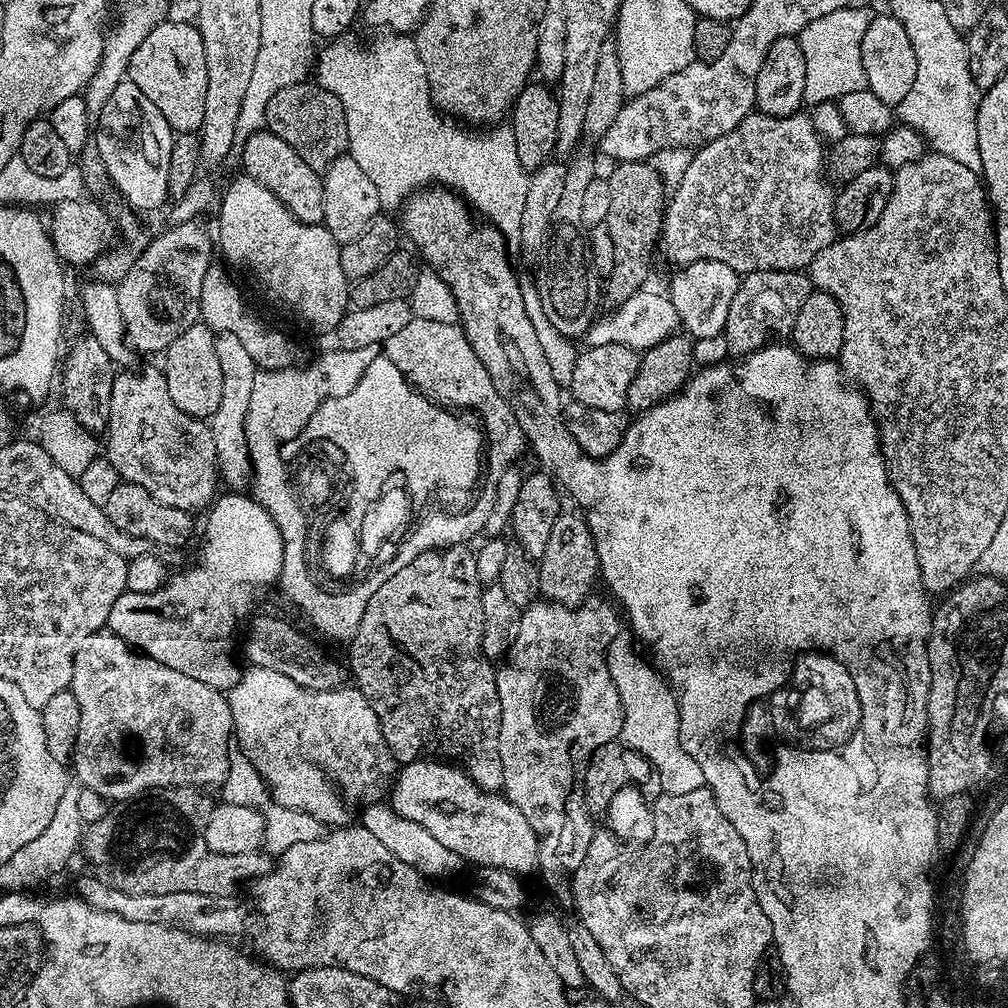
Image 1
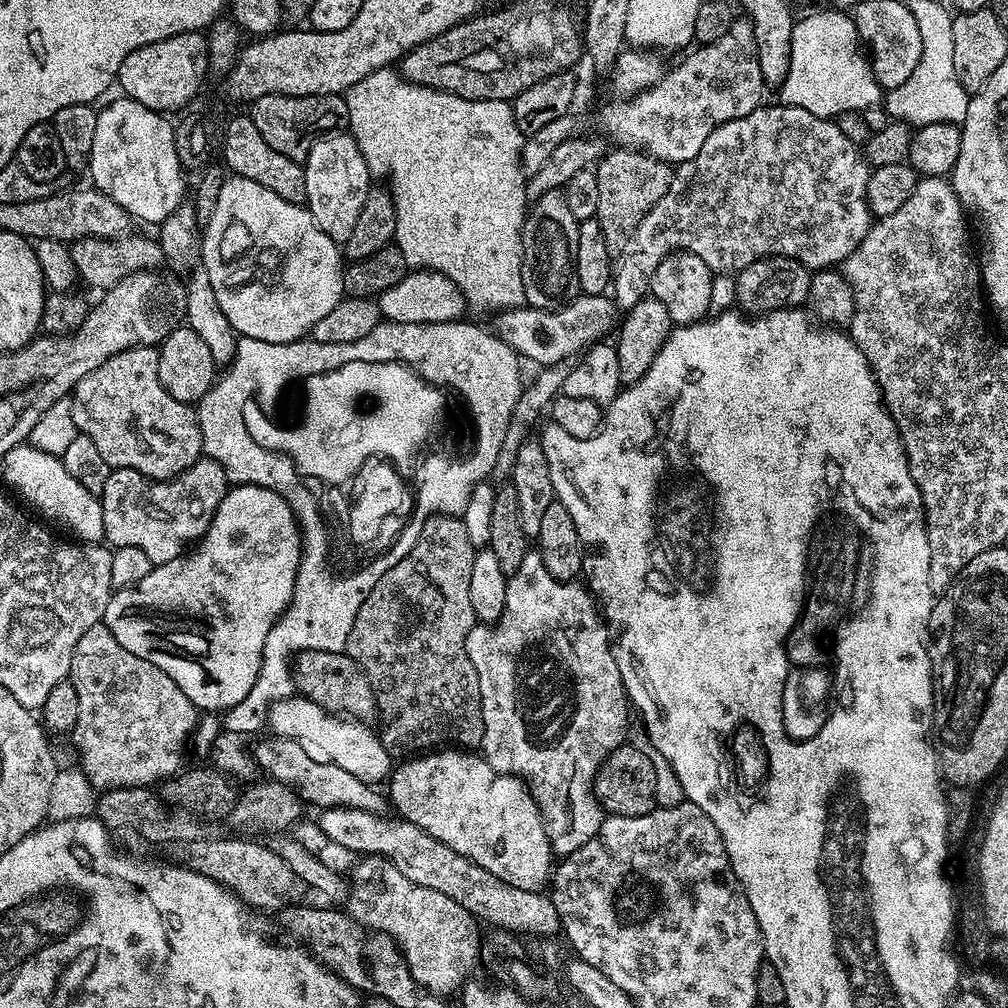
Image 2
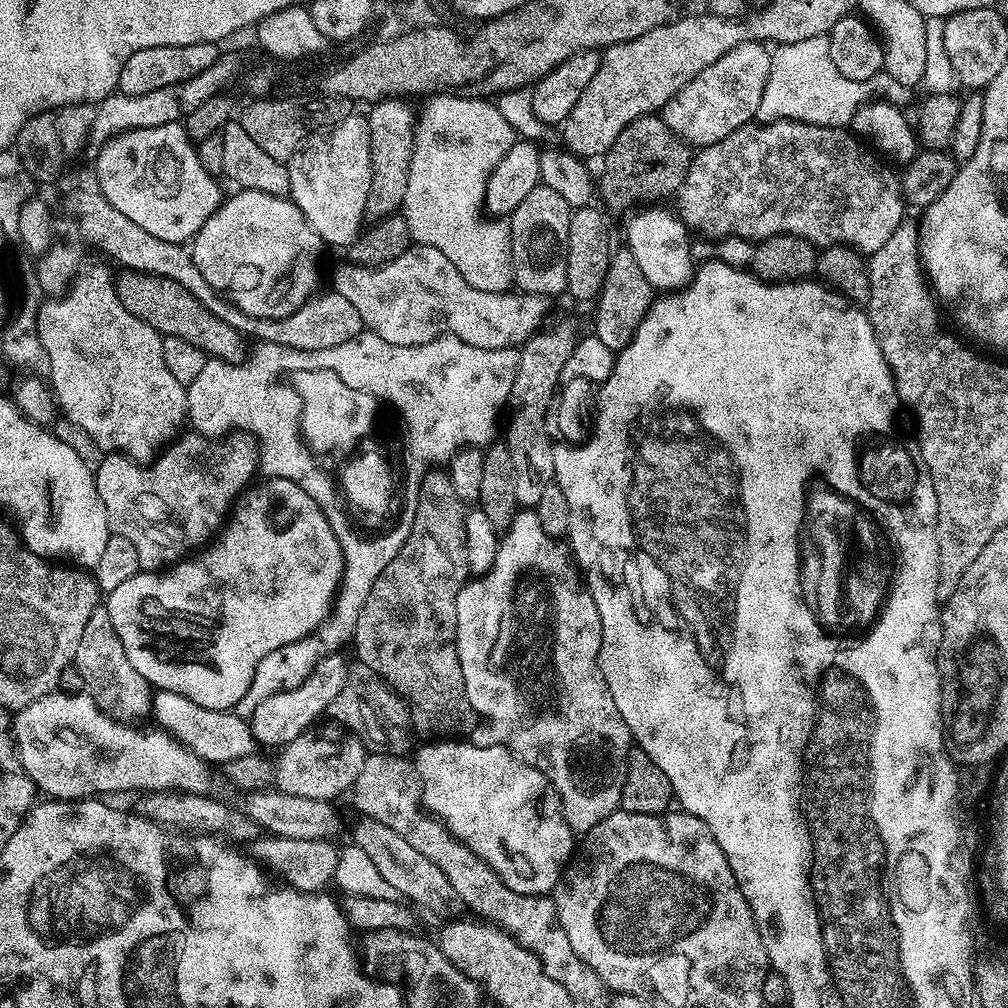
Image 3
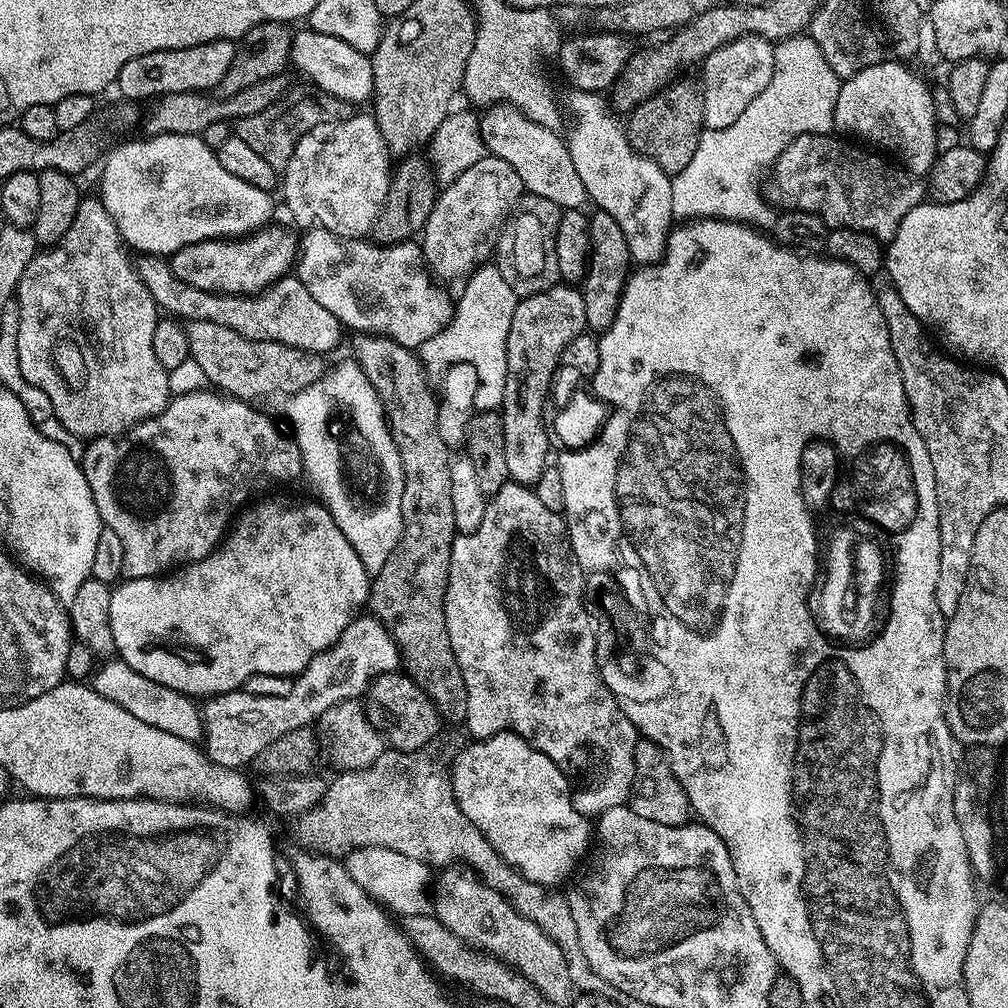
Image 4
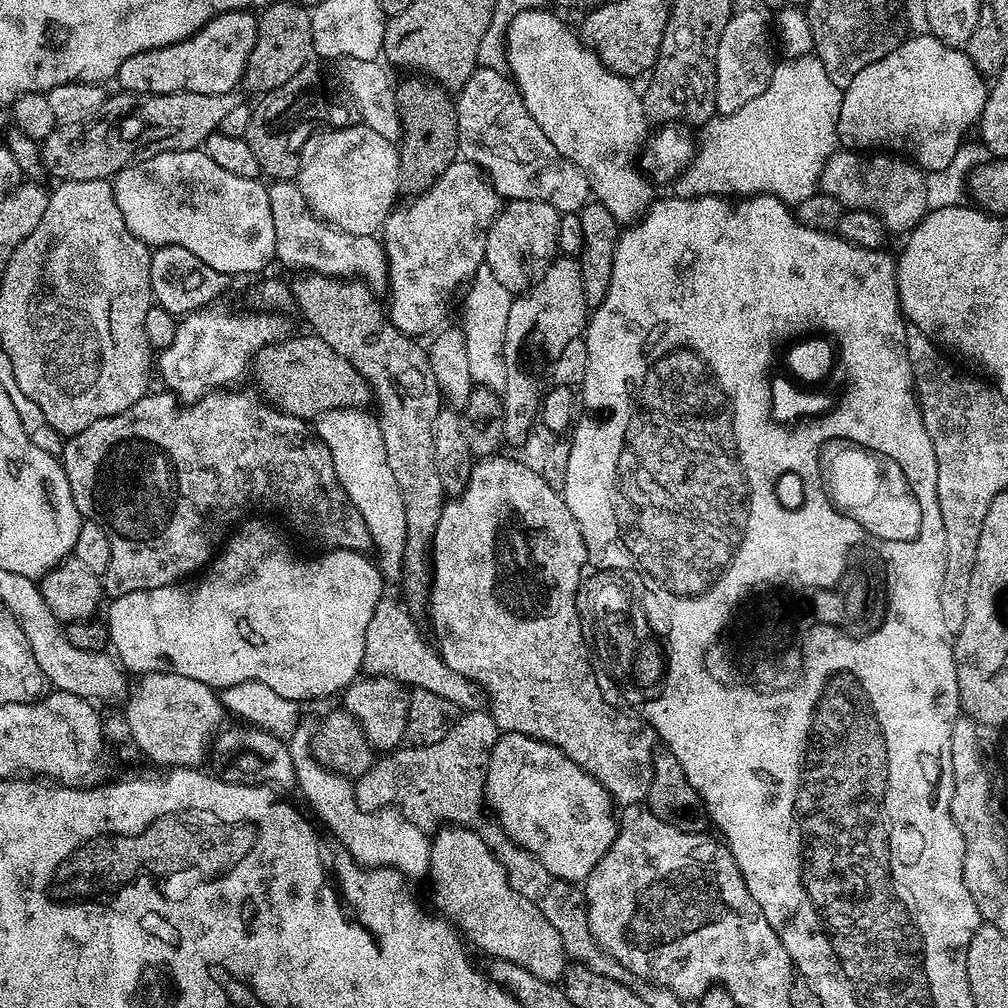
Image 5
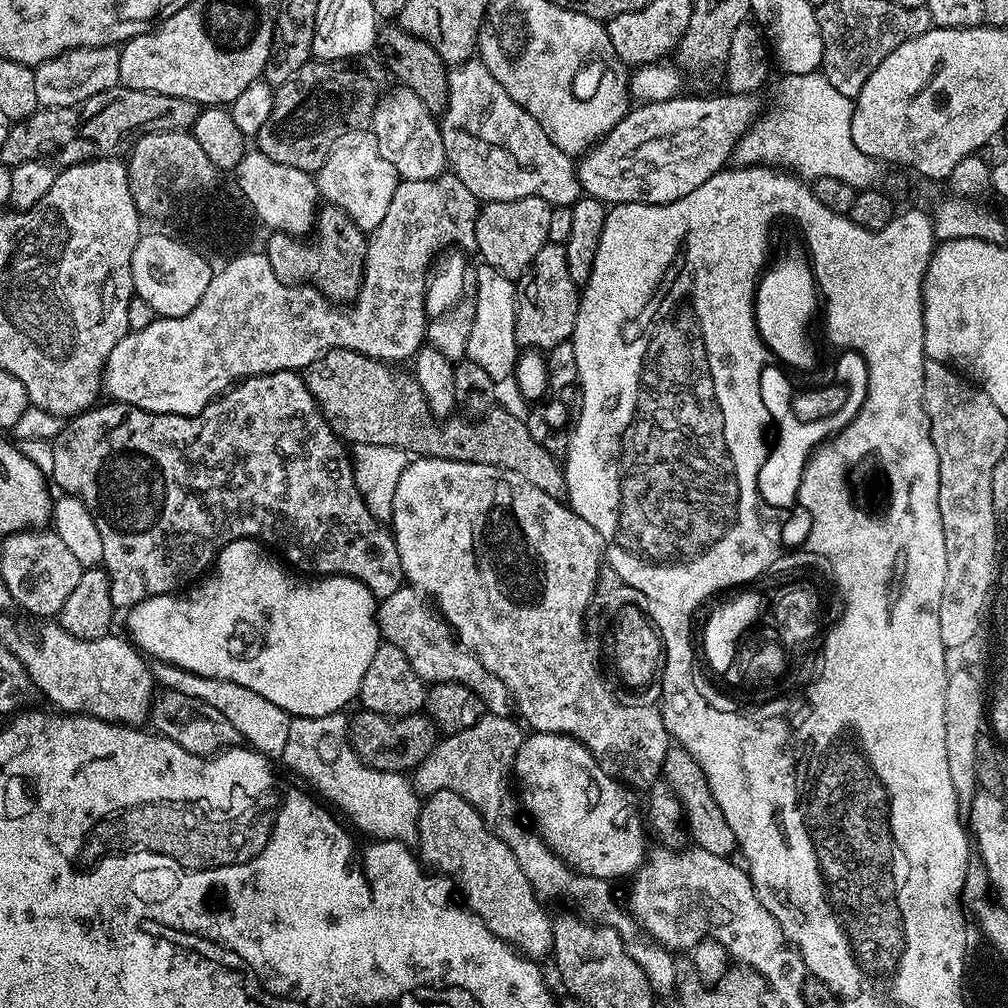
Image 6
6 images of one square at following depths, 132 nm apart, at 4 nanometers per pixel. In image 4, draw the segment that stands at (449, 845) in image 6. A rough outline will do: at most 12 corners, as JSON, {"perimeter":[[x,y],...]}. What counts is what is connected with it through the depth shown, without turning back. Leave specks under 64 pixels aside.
{"perimeter":[[467,866],[434,880],[434,914],[550,1002],[574,989],[558,942]]}

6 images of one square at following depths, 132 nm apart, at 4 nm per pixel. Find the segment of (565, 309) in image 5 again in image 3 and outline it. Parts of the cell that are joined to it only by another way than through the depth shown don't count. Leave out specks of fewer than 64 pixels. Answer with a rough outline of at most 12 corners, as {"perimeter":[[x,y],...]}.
{"perimeter":[[574,321],[519,345],[506,405],[517,505],[535,509],[554,477],[549,419]]}

